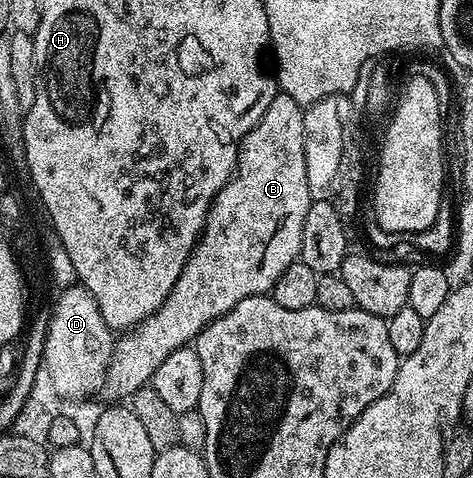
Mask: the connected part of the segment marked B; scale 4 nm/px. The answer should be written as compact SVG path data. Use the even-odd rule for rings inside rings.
M276 94L273 102L269 102L269 110L261 114L257 126L243 136L235 174L216 194L207 212L207 224L191 257L185 262L185 270L181 270L181 278L177 278L173 290L169 290L169 298L165 298L165 302L149 318L142 320L138 328L122 333L114 341L105 381L105 392L109 395L127 398L144 387L157 366L161 366L161 362L165 362L173 350L188 347L201 334L201 330L205 330L205 326L221 318L221 314L233 310L237 302L270 293L277 278L281 278L287 267L299 259L301 230L305 230L305 214L309 214L312 202L309 182L305 179L303 109L304 105L298 104L293 98Z

